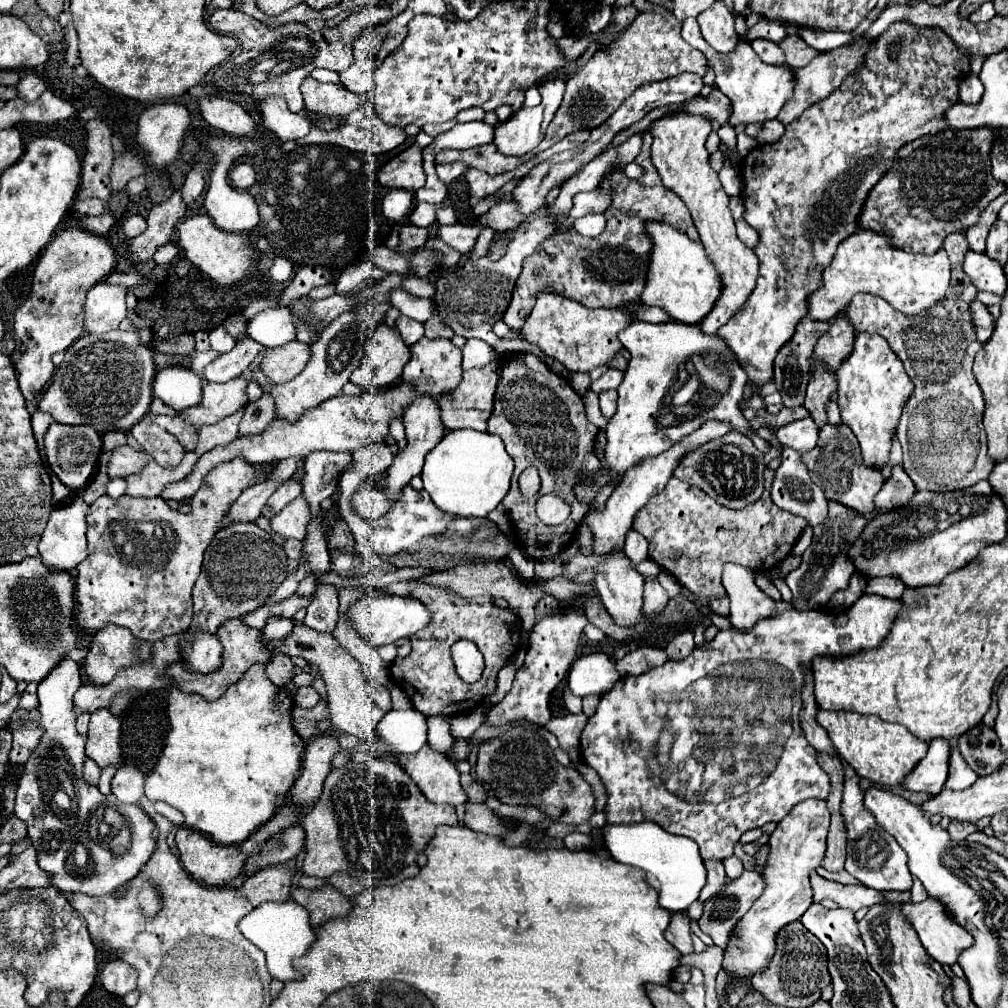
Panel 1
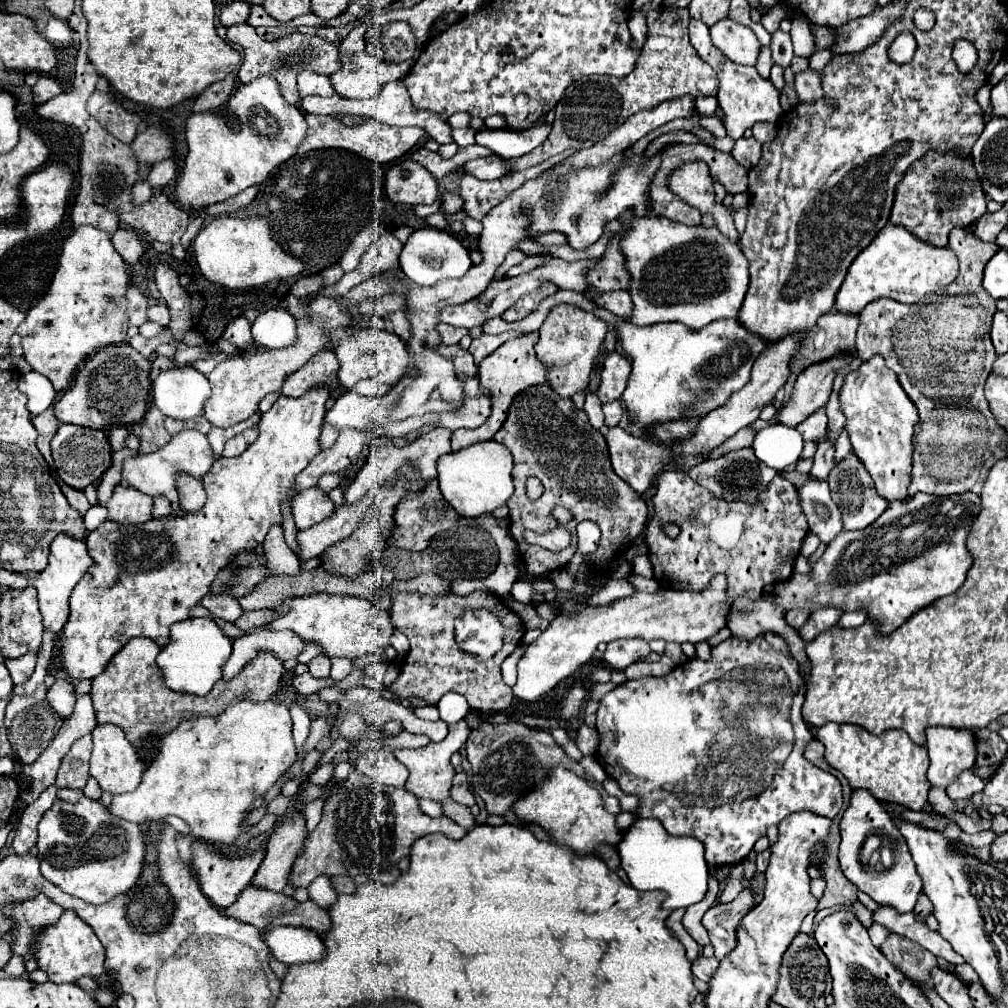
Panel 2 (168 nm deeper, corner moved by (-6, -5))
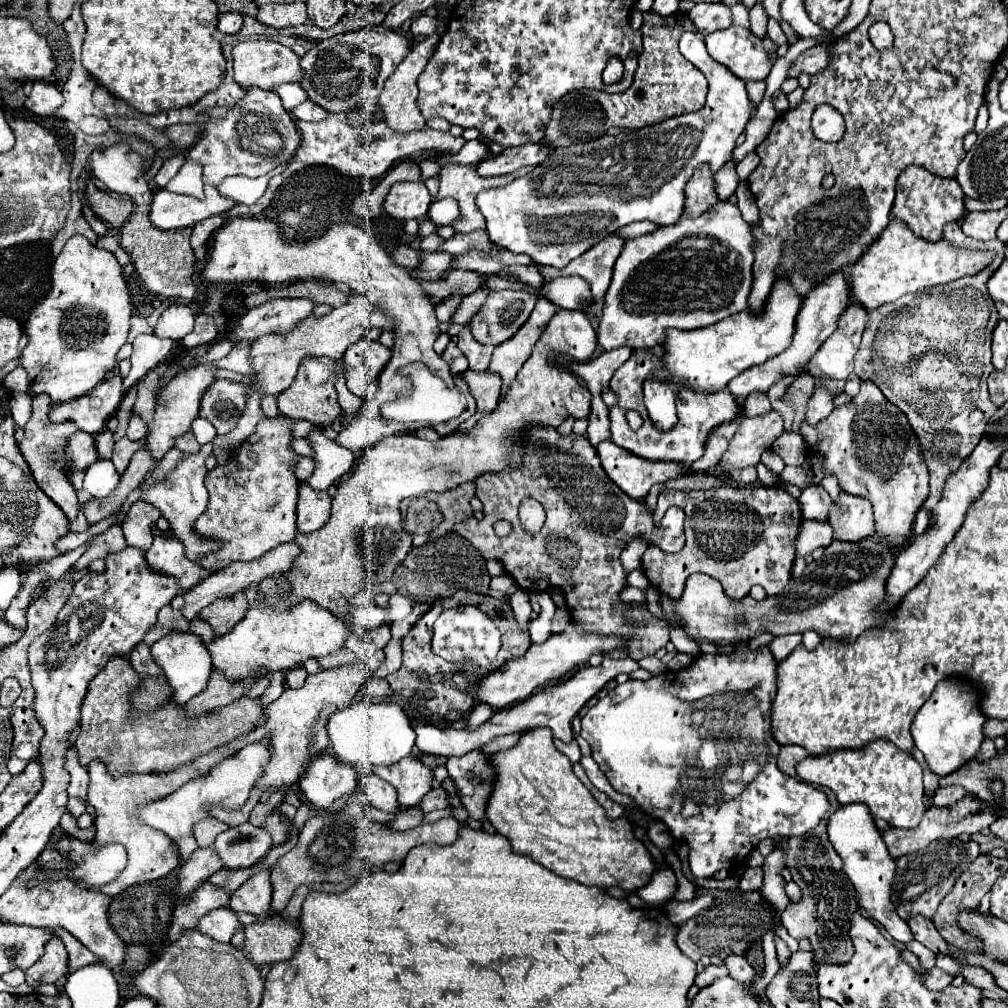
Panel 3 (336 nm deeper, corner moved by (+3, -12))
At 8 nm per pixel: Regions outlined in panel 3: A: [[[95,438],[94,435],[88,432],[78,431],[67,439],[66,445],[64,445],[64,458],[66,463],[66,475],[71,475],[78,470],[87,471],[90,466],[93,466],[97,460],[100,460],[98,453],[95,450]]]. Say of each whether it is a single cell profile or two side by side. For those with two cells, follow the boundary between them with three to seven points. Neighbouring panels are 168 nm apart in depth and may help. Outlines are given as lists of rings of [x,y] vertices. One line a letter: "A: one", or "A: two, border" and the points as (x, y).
A: one

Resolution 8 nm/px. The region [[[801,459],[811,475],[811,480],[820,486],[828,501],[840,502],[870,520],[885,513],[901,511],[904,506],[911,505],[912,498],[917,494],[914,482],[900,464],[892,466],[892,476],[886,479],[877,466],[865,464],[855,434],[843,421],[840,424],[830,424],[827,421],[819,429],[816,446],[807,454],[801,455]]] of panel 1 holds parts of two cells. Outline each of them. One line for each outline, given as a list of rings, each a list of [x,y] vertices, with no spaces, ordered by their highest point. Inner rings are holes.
[[[827,421],[827,424],[819,429],[816,446],[807,454],[801,455],[801,459],[811,475],[811,480],[820,486],[828,501],[840,502],[848,506],[848,509],[869,517],[873,511],[874,498],[885,478],[877,466],[865,464],[858,440],[850,426],[843,421],[840,421],[840,424],[830,424]]]
[[[896,464],[892,466],[891,472],[892,476],[884,479],[879,493],[874,498],[873,511],[869,514],[870,520],[885,513],[901,511],[904,506],[911,505],[912,498],[917,494],[917,488],[904,471],[904,467]]]

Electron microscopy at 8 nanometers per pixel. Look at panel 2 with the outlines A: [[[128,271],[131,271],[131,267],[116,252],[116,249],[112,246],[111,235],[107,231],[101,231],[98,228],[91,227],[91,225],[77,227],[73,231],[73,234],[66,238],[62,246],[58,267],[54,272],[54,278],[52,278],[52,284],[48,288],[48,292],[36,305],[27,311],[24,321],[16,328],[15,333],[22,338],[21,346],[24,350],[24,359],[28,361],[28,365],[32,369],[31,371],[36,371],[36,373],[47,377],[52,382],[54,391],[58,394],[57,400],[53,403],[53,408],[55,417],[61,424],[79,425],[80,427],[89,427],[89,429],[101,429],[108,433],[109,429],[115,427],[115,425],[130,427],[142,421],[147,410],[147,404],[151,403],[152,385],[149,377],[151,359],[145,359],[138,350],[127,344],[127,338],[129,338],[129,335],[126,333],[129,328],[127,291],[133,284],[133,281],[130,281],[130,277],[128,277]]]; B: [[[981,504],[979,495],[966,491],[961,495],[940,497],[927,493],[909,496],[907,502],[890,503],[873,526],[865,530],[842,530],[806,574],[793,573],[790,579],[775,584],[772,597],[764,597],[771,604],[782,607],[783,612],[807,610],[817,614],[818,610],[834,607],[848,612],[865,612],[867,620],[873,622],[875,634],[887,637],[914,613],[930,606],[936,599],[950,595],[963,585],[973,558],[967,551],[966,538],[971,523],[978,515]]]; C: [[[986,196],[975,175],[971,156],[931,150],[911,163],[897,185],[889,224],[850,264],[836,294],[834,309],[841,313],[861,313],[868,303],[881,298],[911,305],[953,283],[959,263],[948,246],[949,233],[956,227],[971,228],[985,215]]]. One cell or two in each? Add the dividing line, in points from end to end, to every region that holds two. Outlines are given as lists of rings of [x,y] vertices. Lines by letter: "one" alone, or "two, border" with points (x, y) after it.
A: two, border (126, 342), (105, 346), (93, 353), (76, 372), (70, 385), (58, 395)
B: one
C: two, border (889, 224), (904, 226), (915, 236), (929, 244), (947, 246)

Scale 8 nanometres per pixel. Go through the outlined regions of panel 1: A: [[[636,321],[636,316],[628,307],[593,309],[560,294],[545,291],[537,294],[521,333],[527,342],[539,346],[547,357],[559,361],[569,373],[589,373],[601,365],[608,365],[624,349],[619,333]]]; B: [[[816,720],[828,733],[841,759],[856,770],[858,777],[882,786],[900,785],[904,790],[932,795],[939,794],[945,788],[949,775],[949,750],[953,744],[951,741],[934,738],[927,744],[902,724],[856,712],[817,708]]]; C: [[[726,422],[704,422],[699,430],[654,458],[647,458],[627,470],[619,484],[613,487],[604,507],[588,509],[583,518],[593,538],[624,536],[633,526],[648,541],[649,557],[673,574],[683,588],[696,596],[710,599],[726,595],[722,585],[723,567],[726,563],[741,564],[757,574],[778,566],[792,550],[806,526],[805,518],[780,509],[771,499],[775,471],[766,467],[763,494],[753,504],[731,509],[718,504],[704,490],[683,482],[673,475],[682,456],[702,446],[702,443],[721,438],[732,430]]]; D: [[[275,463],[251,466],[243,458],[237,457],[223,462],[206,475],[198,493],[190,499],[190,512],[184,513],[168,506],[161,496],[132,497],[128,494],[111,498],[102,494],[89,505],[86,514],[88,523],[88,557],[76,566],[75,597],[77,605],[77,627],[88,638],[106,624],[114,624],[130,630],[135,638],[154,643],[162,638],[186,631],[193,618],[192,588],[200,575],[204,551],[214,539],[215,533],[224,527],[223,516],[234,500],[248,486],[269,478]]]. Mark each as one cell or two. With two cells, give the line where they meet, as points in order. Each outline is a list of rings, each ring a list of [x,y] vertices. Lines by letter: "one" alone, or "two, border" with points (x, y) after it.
A: one
B: two, border (928, 744), (925, 755), (898, 784)
C: two, border (673, 475), (663, 489), (636, 512), (632, 525)
D: one

